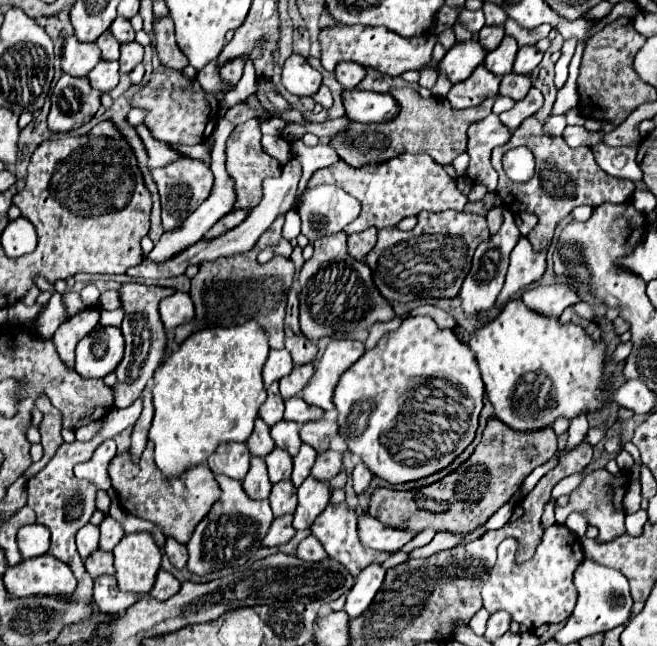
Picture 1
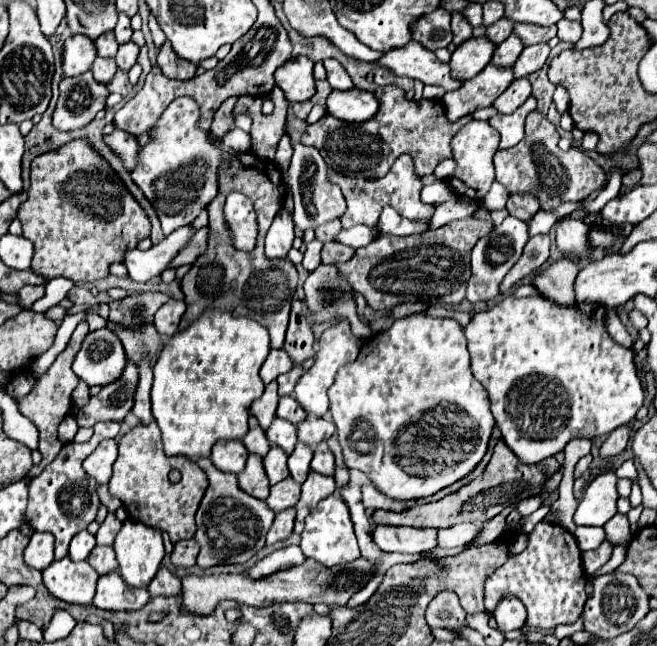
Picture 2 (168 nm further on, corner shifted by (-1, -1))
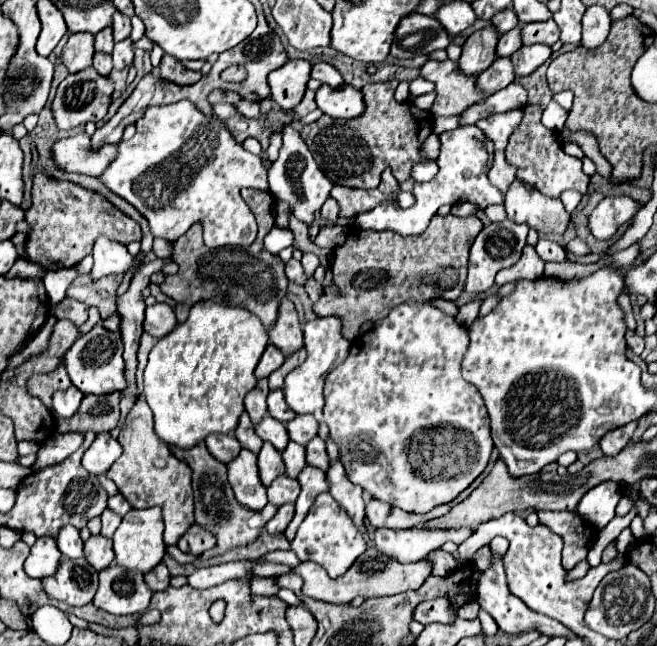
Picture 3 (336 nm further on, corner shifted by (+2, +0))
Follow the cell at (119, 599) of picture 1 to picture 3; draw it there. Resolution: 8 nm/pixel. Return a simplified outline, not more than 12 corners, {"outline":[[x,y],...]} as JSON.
{"outline":[[110,564],[92,602],[140,614],[150,596],[142,572]]}

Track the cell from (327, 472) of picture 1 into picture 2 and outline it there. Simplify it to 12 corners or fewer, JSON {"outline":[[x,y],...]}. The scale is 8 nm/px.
{"outline":[[327,443],[315,447],[311,469],[333,475],[335,457]]}

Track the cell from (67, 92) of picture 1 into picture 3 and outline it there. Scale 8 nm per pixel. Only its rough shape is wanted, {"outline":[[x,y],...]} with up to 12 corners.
{"outline":[[94,68],[68,74],[52,102],[56,126],[102,120],[112,80]]}

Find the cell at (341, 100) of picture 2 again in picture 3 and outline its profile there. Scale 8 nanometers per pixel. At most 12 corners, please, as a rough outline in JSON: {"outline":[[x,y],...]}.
{"outline":[[322,84],[316,104],[332,118],[356,118],[366,110],[362,92]]}

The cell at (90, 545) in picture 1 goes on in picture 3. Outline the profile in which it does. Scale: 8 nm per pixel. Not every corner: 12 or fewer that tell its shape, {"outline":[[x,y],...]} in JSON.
{"outline":[[64,526],[58,544],[64,558],[84,556],[84,542],[74,526]]}

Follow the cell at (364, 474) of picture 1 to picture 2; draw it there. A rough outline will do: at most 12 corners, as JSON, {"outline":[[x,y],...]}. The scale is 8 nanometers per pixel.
{"outline":[[373,483],[363,485],[363,505],[377,509],[403,511],[399,501],[379,493]]}

